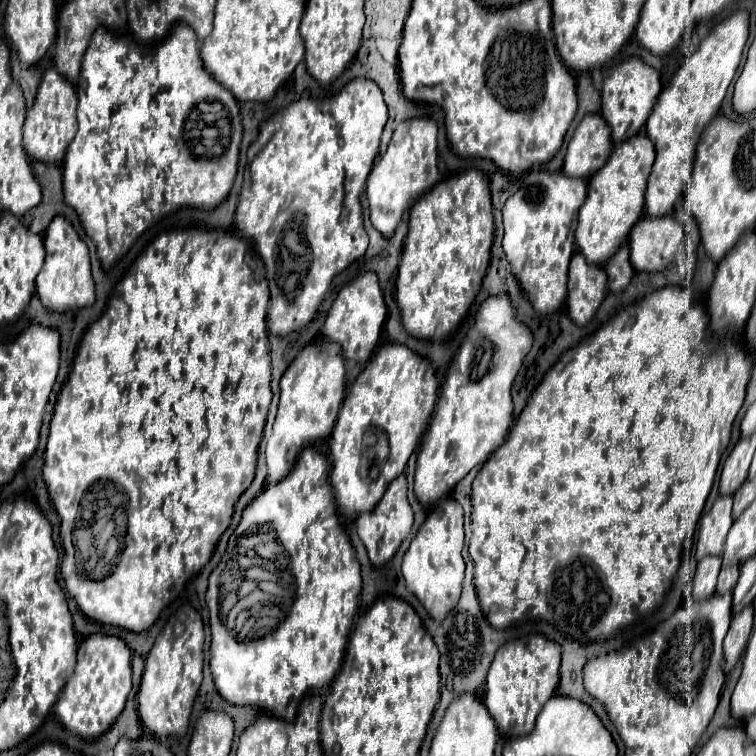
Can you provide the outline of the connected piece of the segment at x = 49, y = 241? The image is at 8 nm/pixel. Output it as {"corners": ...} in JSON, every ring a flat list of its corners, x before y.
{"corners":[[57,215,45,231,45,263,37,275,37,295,47,309,69,311,95,303,95,287,89,265,89,249,63,215]]}

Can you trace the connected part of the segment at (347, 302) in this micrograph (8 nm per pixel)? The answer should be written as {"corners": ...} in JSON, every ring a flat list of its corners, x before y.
{"corners":[[365,271,359,277,355,277,351,283,347,283,335,297,325,325,321,329,321,333,329,339,341,345,343,349,343,357,347,361,367,361,369,355,373,353,373,349,379,343,381,337,381,329,387,317,387,307,383,301,383,293,381,293,381,285,379,279,373,271]]}

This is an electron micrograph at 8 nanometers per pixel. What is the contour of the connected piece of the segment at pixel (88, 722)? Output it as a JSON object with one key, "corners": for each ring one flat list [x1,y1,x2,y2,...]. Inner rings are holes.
{"corners":[[101,633,89,635,79,645,75,673,59,694,54,708,60,724,83,739,93,739,105,733,123,711,131,691,131,657,131,649,123,639]]}

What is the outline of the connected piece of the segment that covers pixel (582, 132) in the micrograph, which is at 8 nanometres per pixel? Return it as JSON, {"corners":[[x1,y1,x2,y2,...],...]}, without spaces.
{"corners":[[589,113,575,129,563,161,563,173,569,177,589,179,611,153,609,125,601,115]]}

